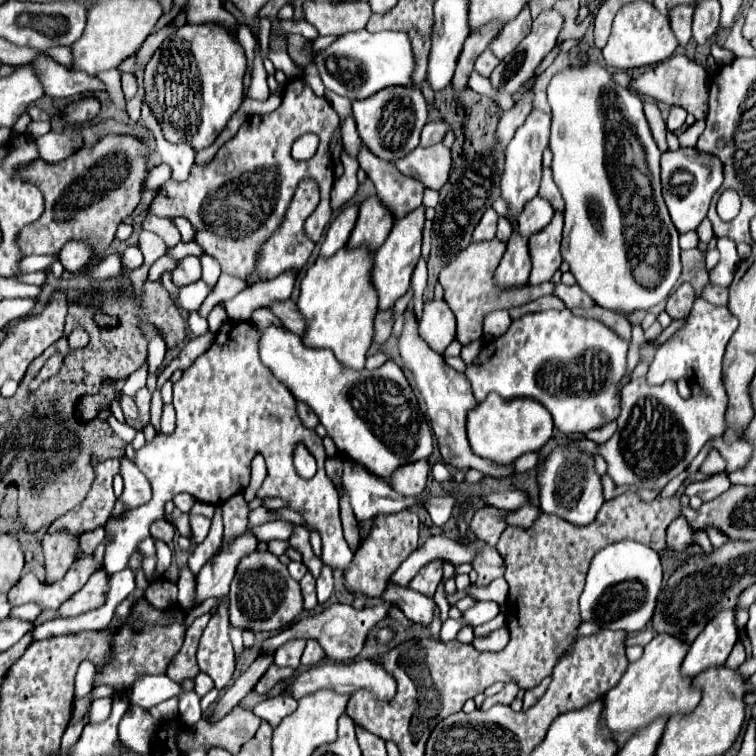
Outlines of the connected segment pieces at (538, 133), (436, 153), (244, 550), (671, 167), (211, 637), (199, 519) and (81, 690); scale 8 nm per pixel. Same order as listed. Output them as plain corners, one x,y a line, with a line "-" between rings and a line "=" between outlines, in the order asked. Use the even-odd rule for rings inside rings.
533,110
527,116
525,124
515,132
513,140
507,146
505,172
503,172
503,178
501,178
501,194
503,194
503,200
511,208
513,228
517,228
517,216
523,210
525,202
531,200
533,196
537,196
539,182
541,182
541,156
543,156
543,150
547,148
547,142
549,142
549,124
551,124
549,114
=
443,144
431,148
415,148
403,160
397,160
395,166
415,180
421,180
431,190
441,190
451,172
451,150
=
247,530
229,548
221,548
213,560
209,560
201,572
197,574
197,588
195,588
195,606
207,598
227,596
229,584
235,576
235,568
243,556
257,548
257,540
=
681,148
677,152
669,150
661,156
661,180
663,180
663,198
669,208
671,220
675,224
677,232
685,234
689,230
695,230
701,224
701,220
707,216
711,196
719,190
719,186
723,182
723,166
719,162
719,158
709,156
709,154
699,154
695,148
-
679,170
685,170
693,176
693,184
689,184
689,192
685,196
673,194
673,188
671,188
671,178
=
225,602
217,606
217,612
211,616
201,636
197,662
201,672
213,678
217,690
223,690
229,684
235,670
235,660
229,640
229,614
=
191,516
189,518
189,526
191,526
191,544
197,546
205,540
205,536
209,534
209,526
211,526
211,520
207,520
205,516
=
86,661
80,664
75,676
75,698
82,698
91,692
94,676
95,668
91,662

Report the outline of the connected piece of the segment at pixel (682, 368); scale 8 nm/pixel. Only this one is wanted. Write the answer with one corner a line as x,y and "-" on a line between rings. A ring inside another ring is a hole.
697,298
685,326
655,352
647,380
633,378
623,386
619,428
613,438
601,445
587,438
577,440
575,444
583,451
601,454
607,462
607,474
615,484
661,490
671,478
681,474
693,462
707,440
721,438
727,432
727,394
721,366
727,342
735,330
737,320
727,308
717,308
703,298
-
679,378
685,378
692,386
692,396
687,400
679,396
675,382
665,382
-
647,382
661,386
649,386

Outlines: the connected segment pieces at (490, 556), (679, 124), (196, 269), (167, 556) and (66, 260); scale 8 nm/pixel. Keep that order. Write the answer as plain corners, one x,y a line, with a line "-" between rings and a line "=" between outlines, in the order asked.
485,548
481,550
473,562
471,562
473,570
477,572
477,586
487,586
489,582
493,582
495,578
501,578
505,572
503,566
503,558
497,554
495,548
=
671,106
671,114
667,118
667,130
673,132
673,134
677,134
683,128
683,124
685,124
685,116
687,116
687,112
683,108
=
187,256
179,262
179,266
175,268
175,272
171,274
173,282
177,286
187,286
187,284
193,284
201,278
201,262
199,258
195,256
=
155,540
157,544
157,565
156,565
156,578
161,578
167,568
169,568
169,564
171,564
171,550
167,548
167,544
165,542
161,542
161,540
=
69,240
59,252
59,260
67,272
77,274
95,262
95,254
91,252
87,240

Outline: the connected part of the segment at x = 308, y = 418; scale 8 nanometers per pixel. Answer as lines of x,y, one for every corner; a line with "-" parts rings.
297,402
297,414
299,414
301,422
303,422
307,428
315,428
315,426
319,424
319,418
315,416
315,412
313,412
307,404
303,404
303,402

